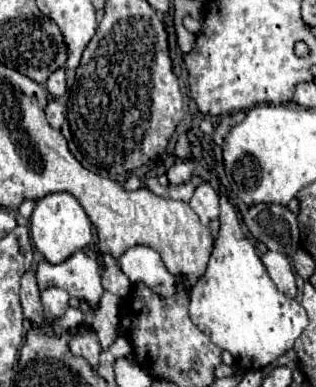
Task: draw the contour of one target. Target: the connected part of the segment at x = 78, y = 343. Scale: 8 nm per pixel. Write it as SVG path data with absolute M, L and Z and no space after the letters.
M87 330L87 332L81 334L81 336L75 336L69 346L71 346L71 352L73 352L73 354L83 356L91 366L97 366L97 364L99 364L101 346L99 346L97 334L95 334L93 330Z

